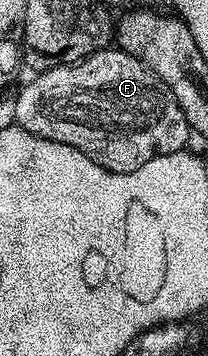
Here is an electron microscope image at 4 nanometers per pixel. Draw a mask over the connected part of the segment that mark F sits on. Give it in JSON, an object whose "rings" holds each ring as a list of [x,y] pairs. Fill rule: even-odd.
{"rings":[[[119,47],[101,49],[98,53],[90,55],[90,57],[84,57],[82,61],[76,61],[74,65],[57,65],[54,69],[38,72],[34,77],[37,78],[34,81],[27,82],[22,87],[21,94],[16,94],[16,124],[27,131],[31,131],[35,135],[39,135],[43,139],[51,139],[55,143],[63,143],[64,145],[70,145],[79,151],[83,151],[83,155],[87,155],[95,163],[99,163],[104,169],[111,170],[112,173],[130,173],[139,167],[143,167],[143,163],[151,163],[151,159],[155,159],[159,155],[180,153],[188,146],[185,144],[188,143],[189,137],[191,138],[191,130],[185,118],[183,107],[179,107],[175,95],[171,95],[168,87],[142,61],[135,59],[129,53],[124,53]]]}

